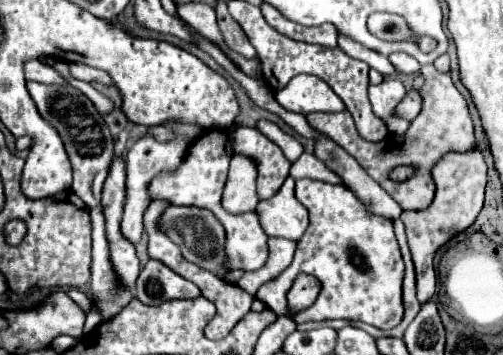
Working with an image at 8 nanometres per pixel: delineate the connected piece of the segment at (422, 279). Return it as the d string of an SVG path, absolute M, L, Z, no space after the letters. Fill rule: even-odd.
M478 149L468 153L446 153L432 167L430 173L432 173L432 179L436 181L436 197L432 205L424 211L404 211L400 215L402 223L406 225L408 247L416 269L416 297L422 305L428 303L436 293L436 277L432 271L434 253L450 237L468 229L482 209L484 187L486 187L486 163Z

